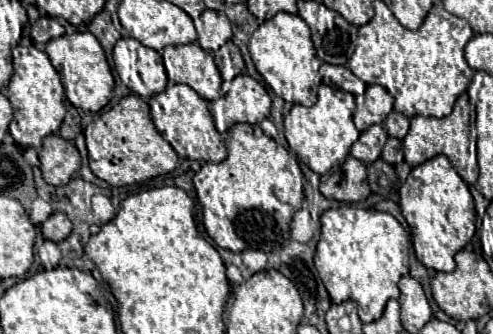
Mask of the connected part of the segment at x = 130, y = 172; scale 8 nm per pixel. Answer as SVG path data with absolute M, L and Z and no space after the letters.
M138 95L122 97L114 107L102 111L89 124L85 142L92 173L116 187L142 183L152 177L166 175L178 165L176 151L166 139L162 139L150 117L148 103Z

